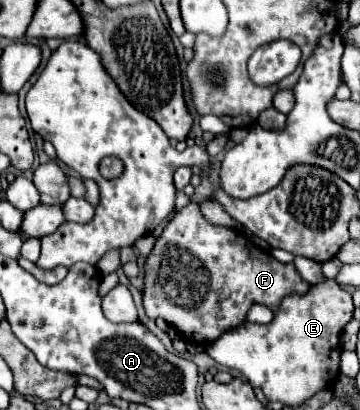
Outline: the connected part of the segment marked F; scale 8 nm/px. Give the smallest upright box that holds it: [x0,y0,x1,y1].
[143,202,309,346]

